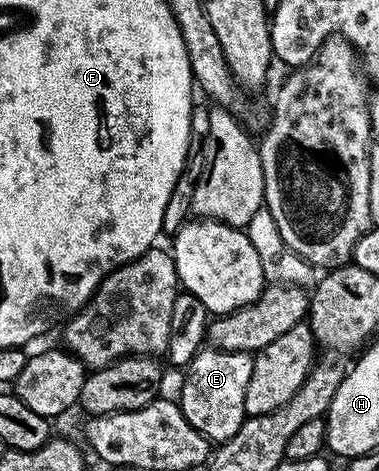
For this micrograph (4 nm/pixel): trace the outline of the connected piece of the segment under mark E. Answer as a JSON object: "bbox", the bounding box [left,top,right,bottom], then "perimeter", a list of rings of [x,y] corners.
{"bbox":[178,346,252,442],"perimeter":[[[211,346],[201,348],[200,353],[186,366],[188,377],[180,388],[178,403],[186,422],[201,432],[209,442],[223,442],[234,438],[244,425],[246,382],[250,382],[252,356],[247,352],[223,352]]]}

